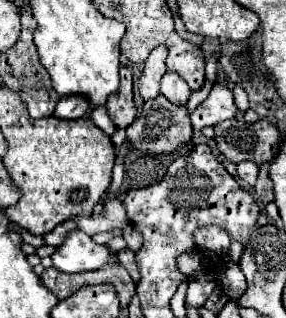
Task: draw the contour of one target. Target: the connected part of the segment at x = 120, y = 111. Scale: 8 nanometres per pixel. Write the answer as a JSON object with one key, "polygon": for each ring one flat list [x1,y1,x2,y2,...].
{"polygon":[[121,67,119,97,111,97,111,101,107,101,107,113,111,121,115,123,115,127,119,129,127,129,137,117,137,109,133,103,133,91,131,91,131,69,129,67]]}

